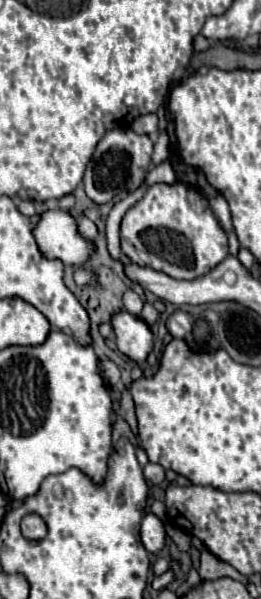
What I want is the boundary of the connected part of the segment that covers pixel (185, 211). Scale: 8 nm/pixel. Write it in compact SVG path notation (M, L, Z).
M152 184L148 188L148 192L144 194L144 198L140 202L136 202L134 208L130 208L126 212L126 216L122 218L120 224L120 240L122 240L122 250L124 254L130 256L130 252L134 252L134 258L138 266L150 266L158 272L164 272L172 278L178 280L194 280L200 278L204 274L208 274L214 266L218 266L226 254L228 254L228 238L226 232L220 228L220 224L216 222L206 198L202 198L198 192L194 192L192 188L188 188L186 184Z

